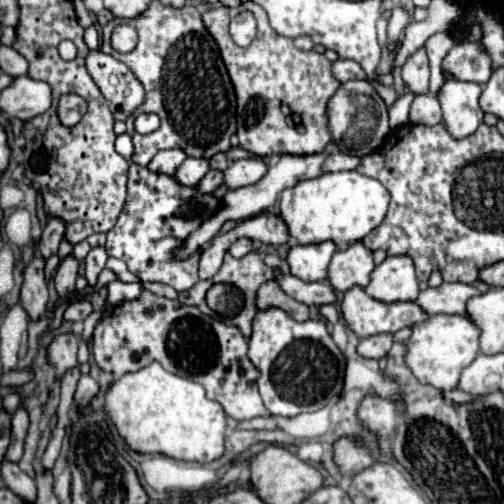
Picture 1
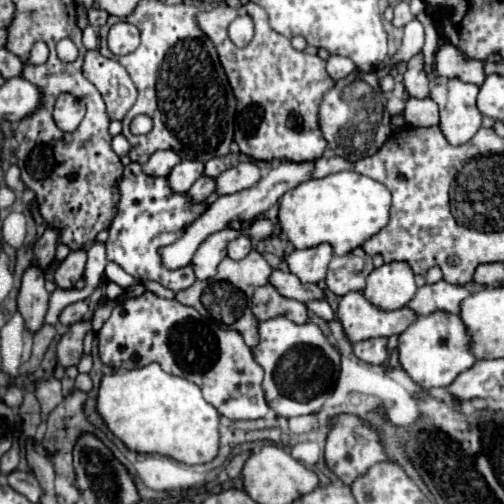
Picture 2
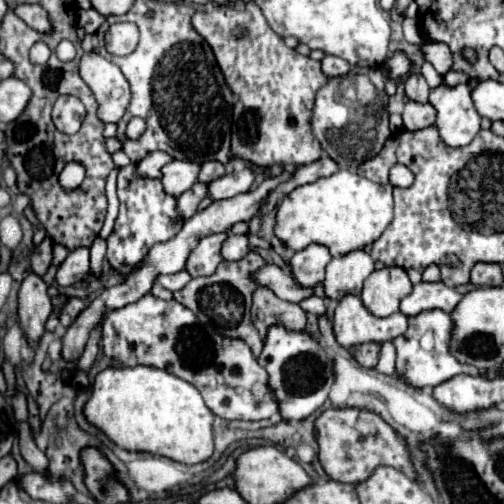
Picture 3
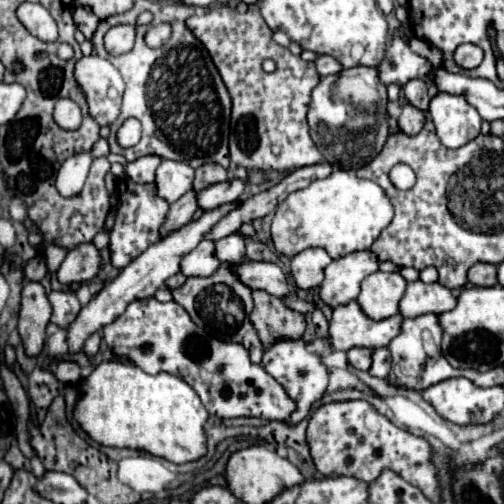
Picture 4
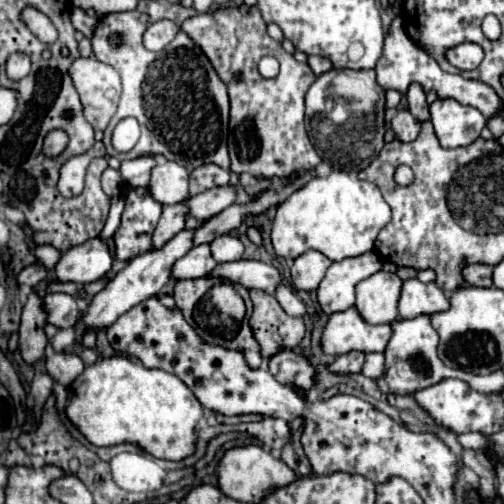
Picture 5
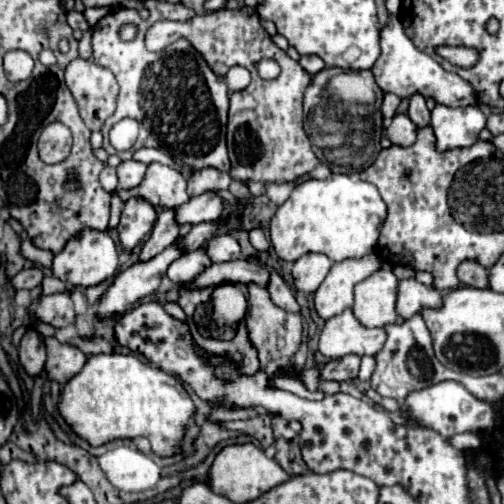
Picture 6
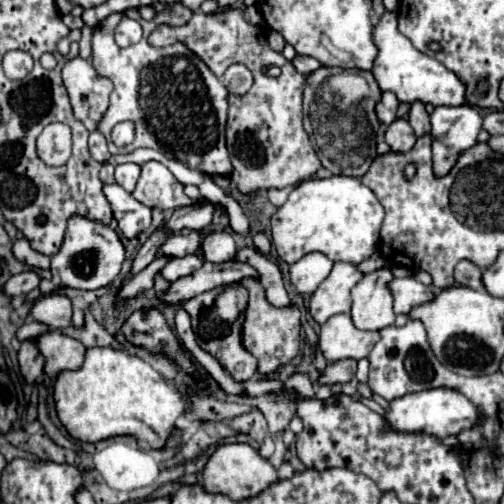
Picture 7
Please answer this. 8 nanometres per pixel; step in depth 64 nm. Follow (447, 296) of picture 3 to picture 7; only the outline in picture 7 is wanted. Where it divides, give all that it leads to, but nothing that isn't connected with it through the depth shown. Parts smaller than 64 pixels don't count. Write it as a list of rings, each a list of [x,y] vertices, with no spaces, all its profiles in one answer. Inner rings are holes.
[[[412,276],[406,278],[394,278],[390,282],[390,290],[394,296],[394,312],[396,314],[410,314],[412,308],[426,304],[428,300],[434,300],[434,292],[424,286],[422,282],[414,280]]]

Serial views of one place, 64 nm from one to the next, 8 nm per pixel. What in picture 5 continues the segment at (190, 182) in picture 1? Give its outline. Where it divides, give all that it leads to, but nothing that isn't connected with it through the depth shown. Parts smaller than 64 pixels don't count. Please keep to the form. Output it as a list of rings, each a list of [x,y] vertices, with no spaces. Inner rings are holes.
[[[162,160],[158,162],[158,166],[152,170],[152,180],[150,180],[150,194],[162,202],[162,204],[174,204],[178,200],[184,200],[184,180],[174,180],[174,176],[188,176],[188,172],[184,172],[186,168],[172,162],[172,160]]]

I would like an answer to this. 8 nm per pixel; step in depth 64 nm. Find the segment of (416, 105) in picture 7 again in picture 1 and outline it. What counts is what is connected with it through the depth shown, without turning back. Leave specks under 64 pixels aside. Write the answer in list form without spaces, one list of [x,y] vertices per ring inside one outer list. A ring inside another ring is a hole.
[[[420,48],[418,52],[414,52],[406,60],[406,64],[402,66],[402,78],[404,78],[406,86],[414,94],[426,94],[428,92],[430,66],[428,66],[428,56],[426,56],[426,50],[424,48]]]

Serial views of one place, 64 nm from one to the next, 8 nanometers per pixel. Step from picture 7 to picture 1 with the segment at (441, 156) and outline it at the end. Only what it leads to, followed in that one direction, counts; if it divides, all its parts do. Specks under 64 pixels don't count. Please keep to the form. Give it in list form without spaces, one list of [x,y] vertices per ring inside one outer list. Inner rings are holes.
[[[448,80],[442,86],[438,100],[444,112],[444,124],[454,138],[466,138],[482,124],[484,112],[478,104],[480,94],[482,84],[476,82]]]

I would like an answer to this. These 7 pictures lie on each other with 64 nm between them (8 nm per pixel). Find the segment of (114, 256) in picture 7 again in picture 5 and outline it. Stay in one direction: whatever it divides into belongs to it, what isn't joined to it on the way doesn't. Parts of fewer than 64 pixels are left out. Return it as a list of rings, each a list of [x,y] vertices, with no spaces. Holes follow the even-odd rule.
[[[92,238],[64,252],[54,272],[60,282],[76,282],[84,286],[106,276],[112,268],[112,260],[106,244],[100,238]]]

